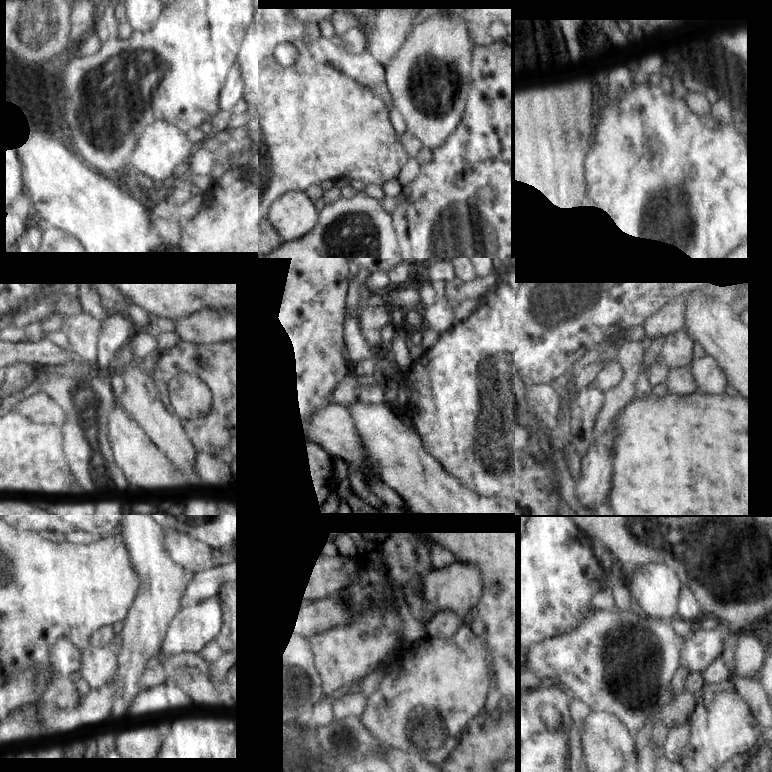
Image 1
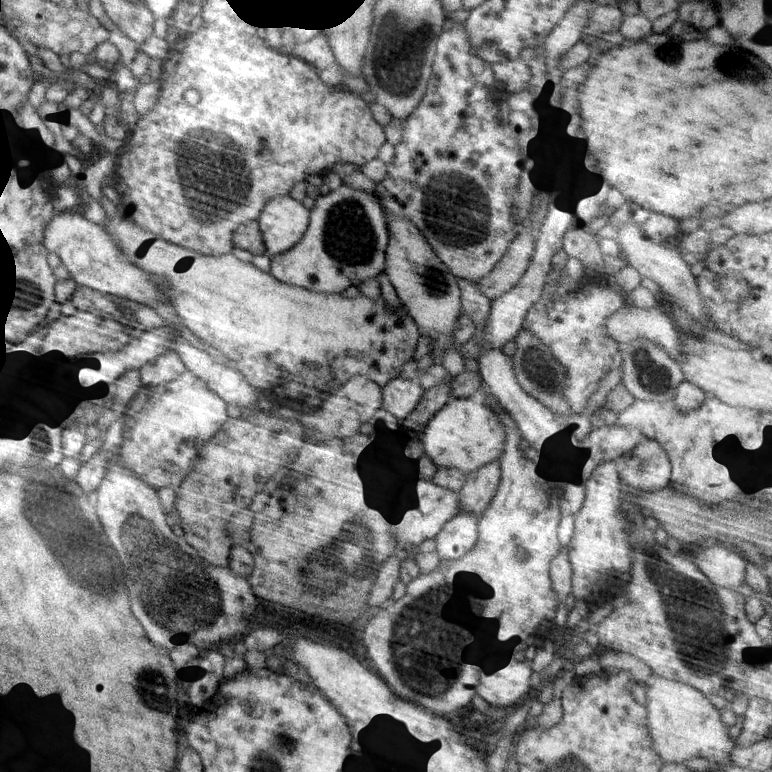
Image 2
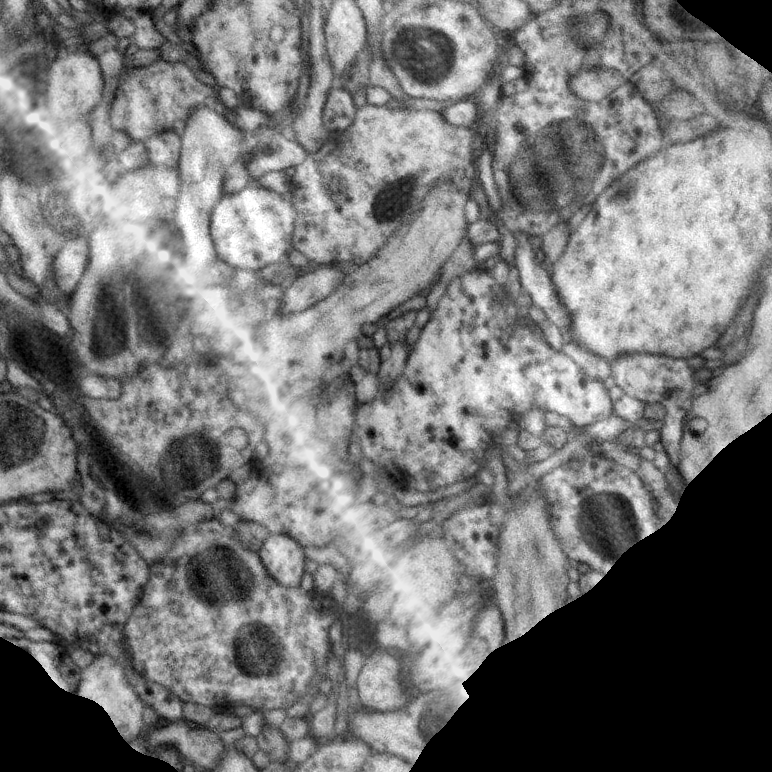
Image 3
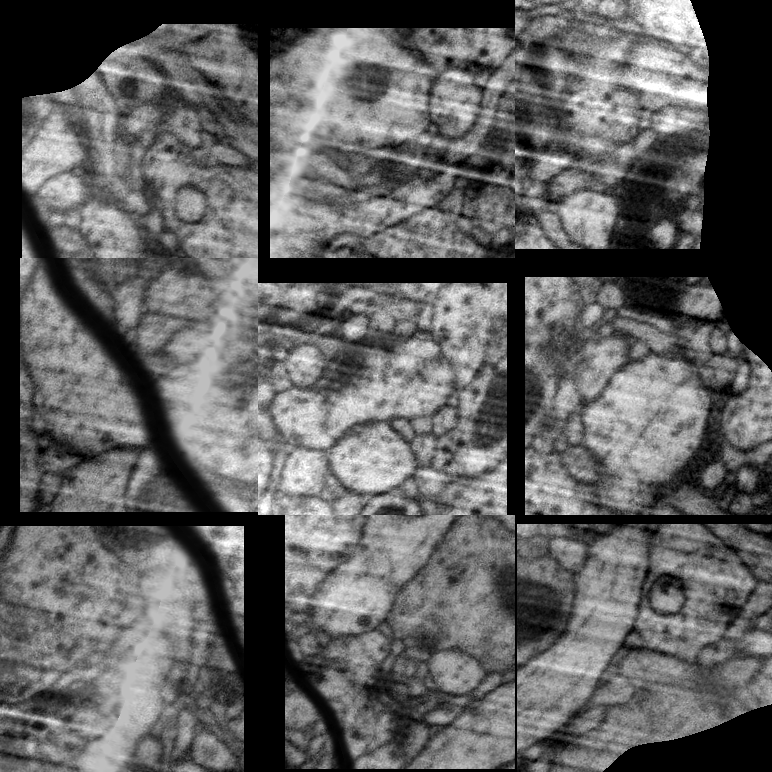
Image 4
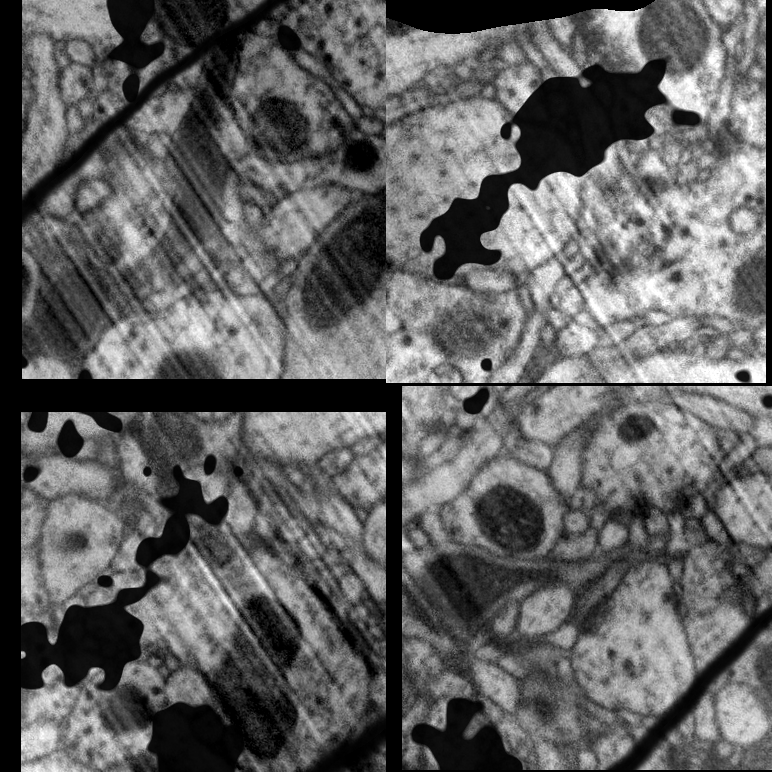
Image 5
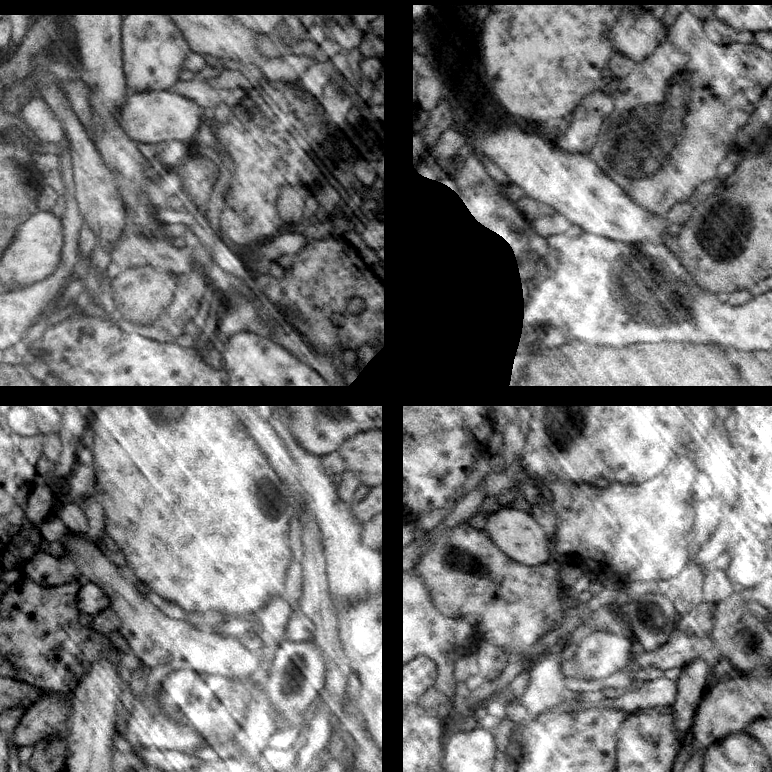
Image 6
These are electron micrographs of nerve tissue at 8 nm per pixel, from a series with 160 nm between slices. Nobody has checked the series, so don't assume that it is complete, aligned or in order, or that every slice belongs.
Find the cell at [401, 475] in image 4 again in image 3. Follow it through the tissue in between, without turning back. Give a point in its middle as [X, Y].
[251, 228]

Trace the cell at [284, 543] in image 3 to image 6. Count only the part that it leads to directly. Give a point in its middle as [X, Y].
[155, 118]

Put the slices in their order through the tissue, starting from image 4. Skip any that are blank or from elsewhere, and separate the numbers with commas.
4, 6, 2, 1, 5, 3

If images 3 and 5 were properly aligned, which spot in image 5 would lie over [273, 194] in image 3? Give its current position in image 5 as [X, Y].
[714, 517]

